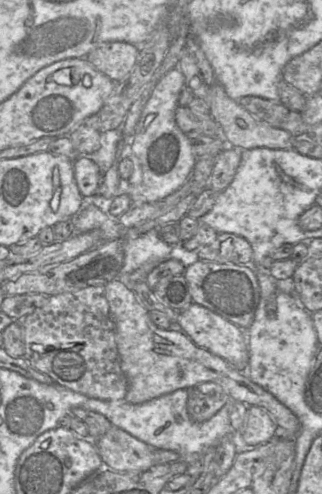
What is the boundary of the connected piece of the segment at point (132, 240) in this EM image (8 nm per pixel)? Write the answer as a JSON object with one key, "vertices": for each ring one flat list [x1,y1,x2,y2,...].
{"vertices":[[151,229,136,237,127,237,124,241,124,261,119,276,129,275,151,260,168,260,172,246,165,243]]}

